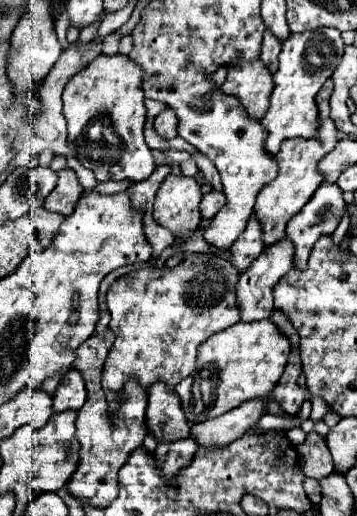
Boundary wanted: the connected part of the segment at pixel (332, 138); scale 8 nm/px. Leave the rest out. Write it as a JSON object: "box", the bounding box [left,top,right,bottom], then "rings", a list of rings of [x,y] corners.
{"box":[254,78,338,246],"rings":[[[328,78],[316,96],[316,104],[318,104],[318,112],[320,112],[318,136],[316,138],[288,138],[288,140],[284,140],[284,144],[280,146],[280,152],[276,156],[278,176],[270,184],[266,184],[258,194],[254,210],[256,210],[258,220],[264,224],[262,230],[264,230],[264,244],[266,246],[272,242],[278,242],[280,238],[286,236],[288,220],[304,208],[304,204],[310,200],[310,196],[316,192],[316,188],[324,182],[324,174],[318,170],[318,162],[336,146],[336,140],[338,140],[336,124],[330,118],[332,88],[334,88],[334,84]]]}

